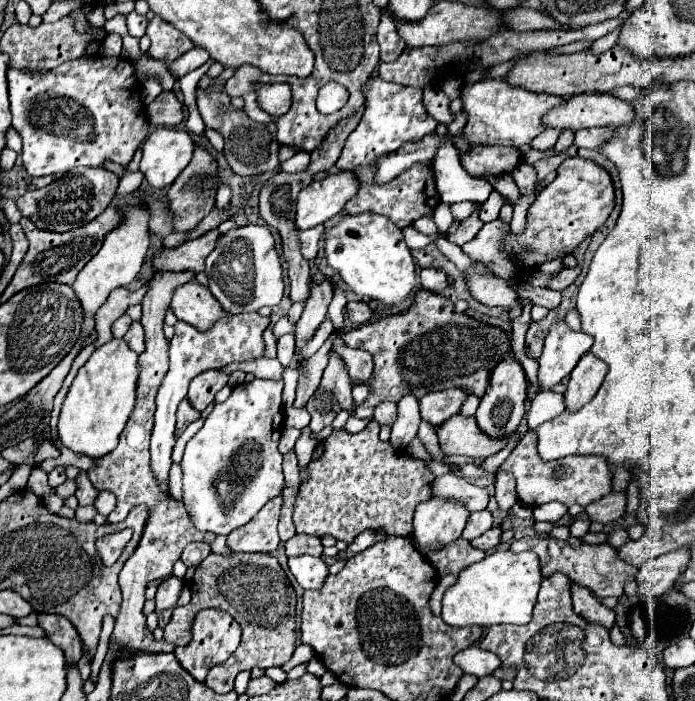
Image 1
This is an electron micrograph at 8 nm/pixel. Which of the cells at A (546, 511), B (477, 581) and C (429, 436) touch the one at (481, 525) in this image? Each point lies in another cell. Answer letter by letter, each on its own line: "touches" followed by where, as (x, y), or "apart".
A: apart
B: apart
C: apart

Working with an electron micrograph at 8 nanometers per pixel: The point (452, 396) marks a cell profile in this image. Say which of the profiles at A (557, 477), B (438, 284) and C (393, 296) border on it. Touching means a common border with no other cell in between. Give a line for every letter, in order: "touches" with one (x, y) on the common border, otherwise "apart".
A: apart
B: apart
C: apart

